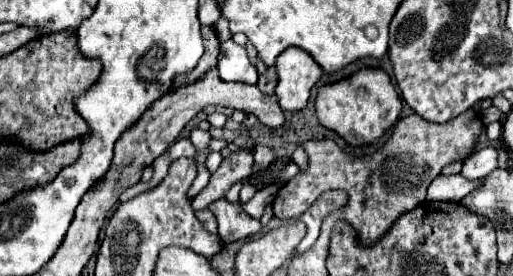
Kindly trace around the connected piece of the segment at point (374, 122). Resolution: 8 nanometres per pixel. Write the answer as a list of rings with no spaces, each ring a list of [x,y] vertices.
[[[361,68],[333,84],[325,84],[317,92],[315,100],[317,118],[325,128],[335,130],[341,138],[345,138],[353,146],[363,146],[375,142],[389,130],[401,114],[401,98],[383,68]]]

